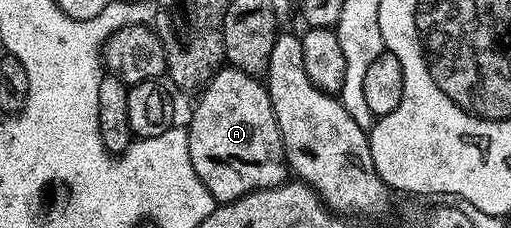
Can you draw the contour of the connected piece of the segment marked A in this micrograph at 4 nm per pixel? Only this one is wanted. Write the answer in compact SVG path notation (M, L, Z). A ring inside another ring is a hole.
M223 67L204 86L200 96L194 105L194 118L186 129L188 155L200 183L208 187L215 202L239 201L249 193L287 184L286 152L265 84L244 71Z

